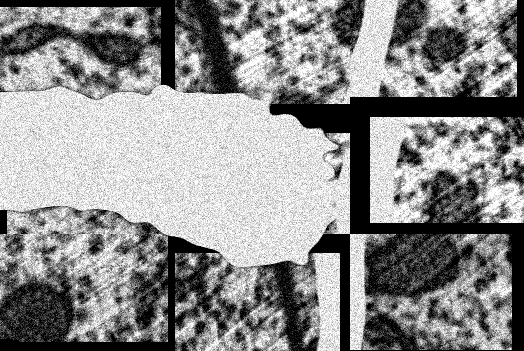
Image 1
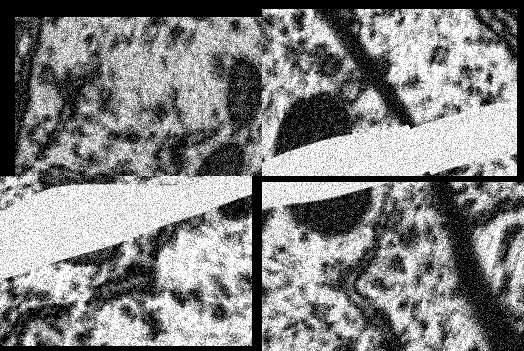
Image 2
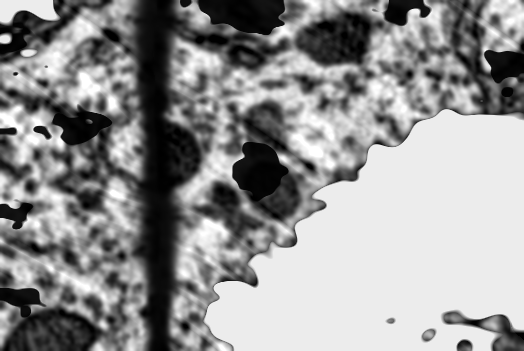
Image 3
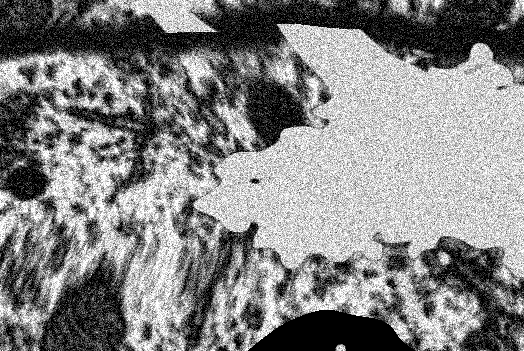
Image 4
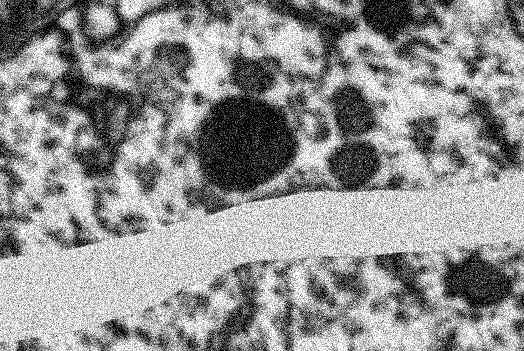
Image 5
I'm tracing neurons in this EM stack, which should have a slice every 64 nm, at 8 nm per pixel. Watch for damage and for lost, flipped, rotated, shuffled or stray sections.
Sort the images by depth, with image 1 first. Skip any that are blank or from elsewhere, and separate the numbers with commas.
1, 4, 2, 3, 5

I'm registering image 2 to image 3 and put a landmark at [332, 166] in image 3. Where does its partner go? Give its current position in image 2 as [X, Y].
[176, 135]

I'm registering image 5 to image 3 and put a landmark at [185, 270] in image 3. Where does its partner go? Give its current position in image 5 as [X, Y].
[273, 310]

